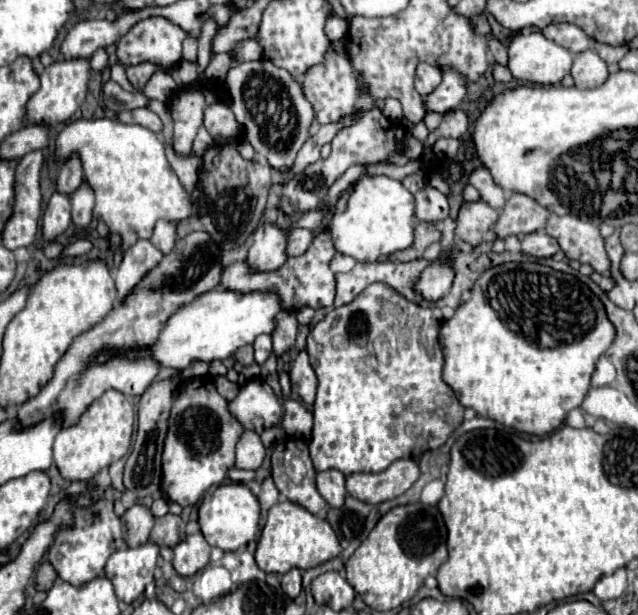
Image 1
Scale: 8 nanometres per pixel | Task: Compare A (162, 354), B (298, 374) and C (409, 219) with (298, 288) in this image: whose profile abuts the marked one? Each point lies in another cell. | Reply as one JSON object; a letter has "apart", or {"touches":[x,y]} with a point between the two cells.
{"A":{"touches":[254,291]},"B":"apart","C":{"touches":[331,240]}}

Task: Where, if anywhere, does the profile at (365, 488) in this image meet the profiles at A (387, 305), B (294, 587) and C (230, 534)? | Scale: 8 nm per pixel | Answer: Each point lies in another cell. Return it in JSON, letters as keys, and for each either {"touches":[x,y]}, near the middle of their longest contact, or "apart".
{"A":{"touches":[379,471]},"B":"apart","C":"apart"}

